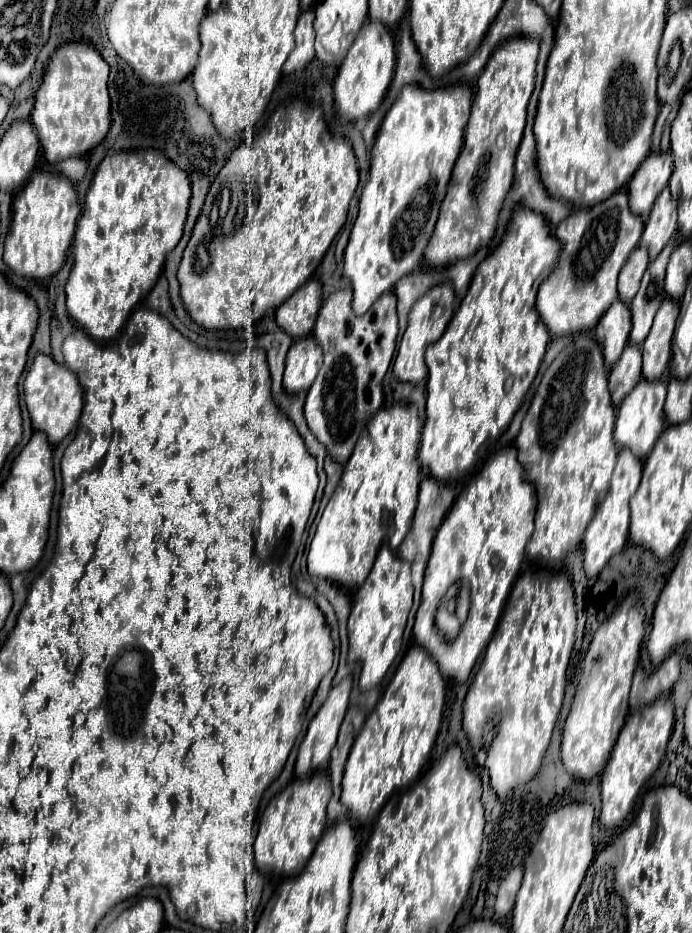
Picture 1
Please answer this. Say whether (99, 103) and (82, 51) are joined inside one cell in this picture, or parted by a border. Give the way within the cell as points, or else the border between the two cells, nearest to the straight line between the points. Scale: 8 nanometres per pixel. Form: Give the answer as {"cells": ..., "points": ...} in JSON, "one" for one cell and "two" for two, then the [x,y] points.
{"cells":"one","points":[[96,97],[97,79]]}

